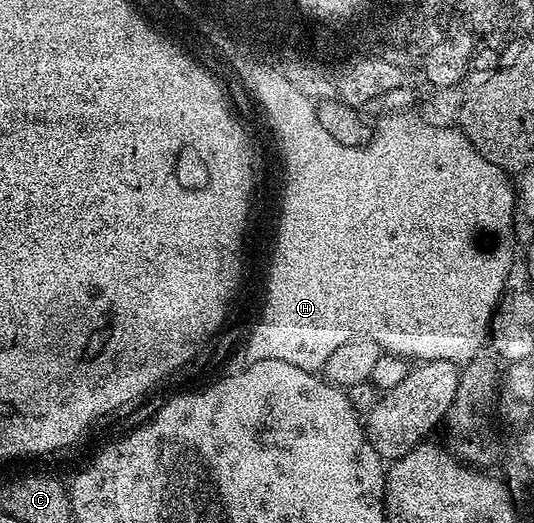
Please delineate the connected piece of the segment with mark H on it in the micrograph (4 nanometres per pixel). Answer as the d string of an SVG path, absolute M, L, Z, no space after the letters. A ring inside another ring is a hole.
M273 70L254 72L248 76L248 89L252 97L260 99L270 109L271 120L277 135L285 142L288 153L288 187L284 189L286 200L282 211L281 233L278 235L277 255L270 272L269 304L266 304L266 316L258 325L254 339L250 341L249 357L259 360L262 356L276 356L282 362L300 366L300 370L318 372L328 362L328 357L339 346L344 346L354 336L367 336L381 346L383 353L402 357L407 362L425 362L427 360L447 360L453 364L467 361L468 357L483 351L488 340L490 320L494 317L510 280L510 271L514 268L514 216L516 220L516 188L511 177L500 166L491 167L475 155L470 144L446 130L428 128L423 124L401 126L395 120L378 132L374 142L360 142L359 152L340 148L332 134L323 132L315 124L313 113L306 109L300 95L288 91L285 80L279 79Z

